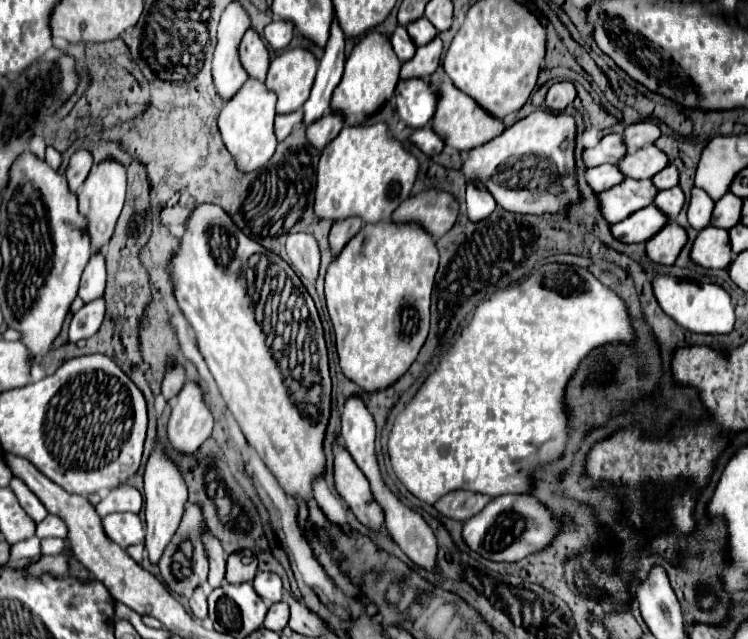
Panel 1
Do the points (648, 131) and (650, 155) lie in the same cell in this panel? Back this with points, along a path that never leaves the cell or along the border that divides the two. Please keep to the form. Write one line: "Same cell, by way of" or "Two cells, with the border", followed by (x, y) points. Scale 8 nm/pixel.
Two cells, with the border (629, 153), (637, 152), (638, 150), (640, 150), (640, 148), (644, 148), (644, 146), (655, 144)

